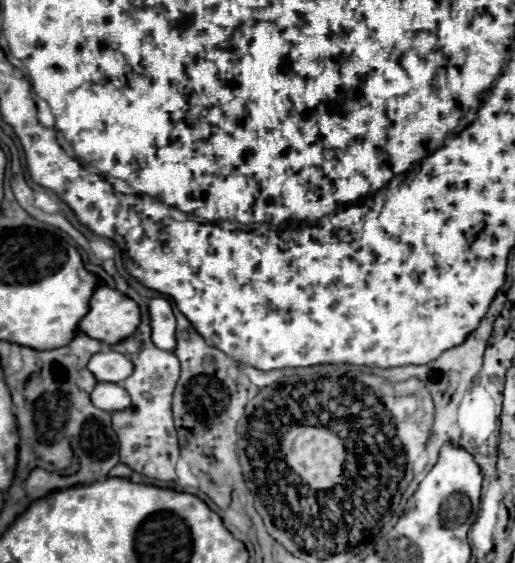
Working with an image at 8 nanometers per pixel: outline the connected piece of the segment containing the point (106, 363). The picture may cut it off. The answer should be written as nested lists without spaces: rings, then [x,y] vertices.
[[[114,350],[96,352],[88,362],[88,370],[98,382],[120,384],[132,374],[132,362],[128,356]]]

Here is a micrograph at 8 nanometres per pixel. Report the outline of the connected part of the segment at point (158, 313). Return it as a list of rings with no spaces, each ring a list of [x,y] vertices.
[[[152,298],[148,304],[150,312],[150,328],[152,328],[152,342],[162,350],[174,350],[174,328],[176,318],[172,314],[172,306],[166,298]]]

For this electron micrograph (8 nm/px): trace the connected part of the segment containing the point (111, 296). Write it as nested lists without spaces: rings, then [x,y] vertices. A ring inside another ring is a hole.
[[[98,286],[90,298],[90,310],[78,328],[94,340],[116,344],[128,338],[140,324],[140,308],[122,292]]]

